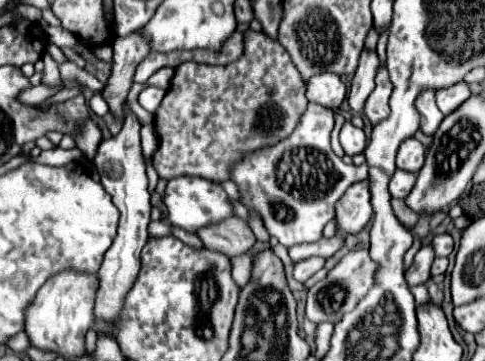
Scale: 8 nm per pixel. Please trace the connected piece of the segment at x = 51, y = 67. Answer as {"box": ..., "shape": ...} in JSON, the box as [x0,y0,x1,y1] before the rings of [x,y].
{"box":[43,51,61,85],"shape":[[[45,51],[43,55],[43,61],[45,61],[45,71],[43,71],[43,83],[49,83],[49,85],[59,85],[61,83],[61,77],[59,77],[59,69],[57,69],[57,63],[53,61],[53,57],[49,55],[49,51]]]}

